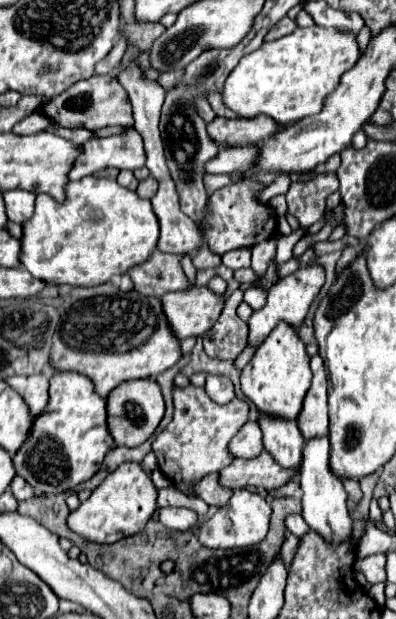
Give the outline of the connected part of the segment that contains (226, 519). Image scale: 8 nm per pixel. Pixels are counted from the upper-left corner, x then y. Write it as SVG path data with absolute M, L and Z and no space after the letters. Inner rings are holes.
M234 490L228 504L224 504L210 520L206 520L200 526L198 540L206 548L242 548L242 546L258 544L260 540L264 540L268 532L270 512L272 512L270 504L262 496L250 490Z

